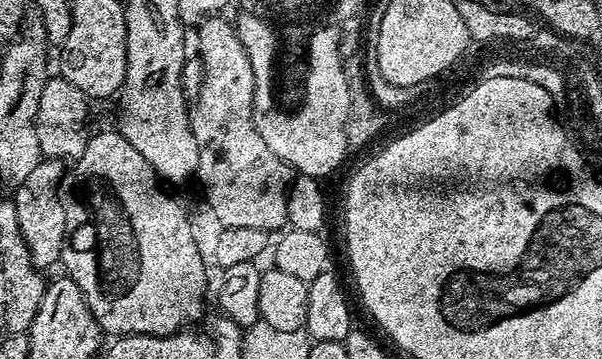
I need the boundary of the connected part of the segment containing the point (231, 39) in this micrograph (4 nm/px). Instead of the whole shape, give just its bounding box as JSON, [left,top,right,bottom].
[190,16,292,231]

